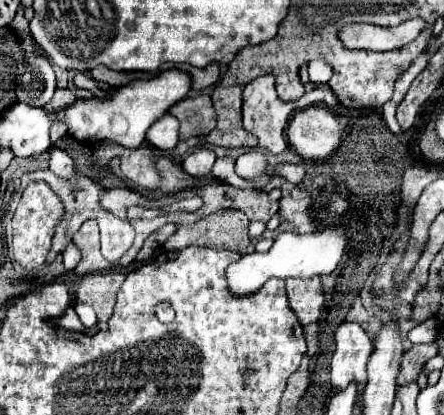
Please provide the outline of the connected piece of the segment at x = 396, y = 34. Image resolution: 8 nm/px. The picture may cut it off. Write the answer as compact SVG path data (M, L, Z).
M410 19L396 27L378 27L378 25L346 25L340 31L340 39L348 49L372 49L372 51L390 51L404 47L414 41L416 35L424 29L422 19Z

